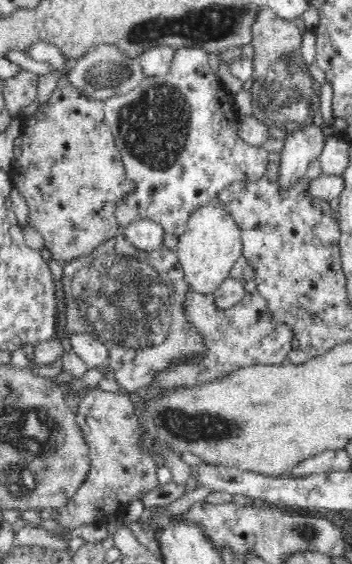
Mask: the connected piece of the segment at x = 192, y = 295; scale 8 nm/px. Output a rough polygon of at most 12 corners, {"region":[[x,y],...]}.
{"region":[[190,287],[184,313],[204,350],[157,370],[138,407],[248,365],[286,363],[294,334],[267,298],[219,308]]}

